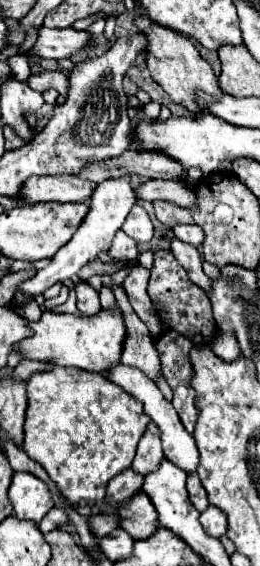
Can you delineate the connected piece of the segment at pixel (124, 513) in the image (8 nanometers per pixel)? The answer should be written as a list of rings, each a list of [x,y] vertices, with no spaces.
[[[137,492],[127,504],[119,506],[117,518],[119,518],[119,528],[123,528],[135,540],[143,540],[157,530],[155,508],[147,498],[147,494],[143,492]]]

